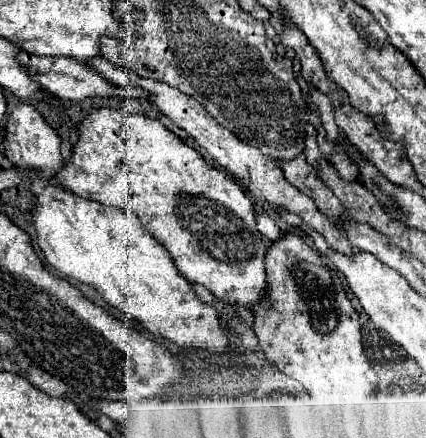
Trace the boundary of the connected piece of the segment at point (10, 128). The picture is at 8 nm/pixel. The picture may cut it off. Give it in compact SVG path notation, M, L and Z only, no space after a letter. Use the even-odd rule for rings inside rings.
M21 103L11 111L11 115L7 119L7 129L5 129L5 155L15 167L35 169L43 177L49 179L63 165L59 143L61 141L59 141L57 133L47 125L43 115L33 105Z

